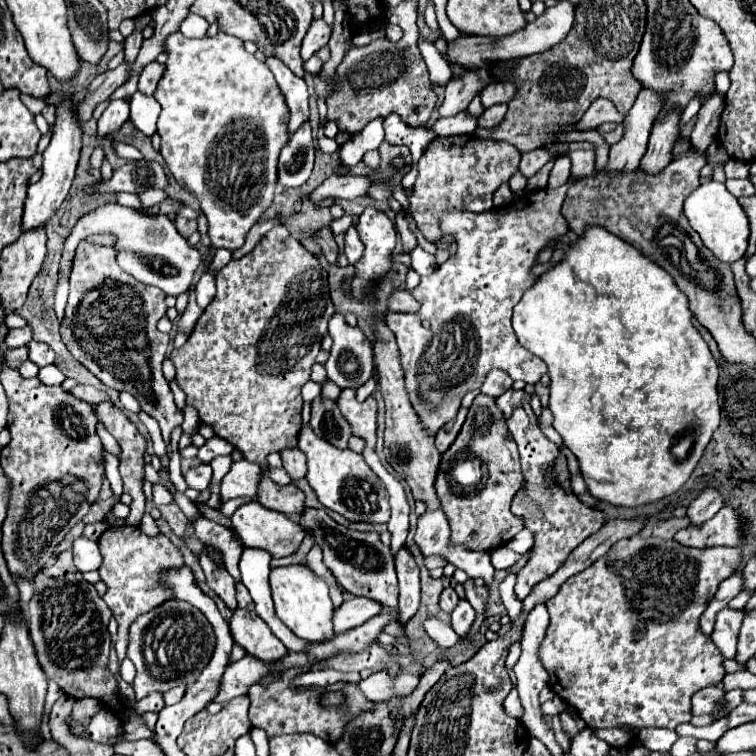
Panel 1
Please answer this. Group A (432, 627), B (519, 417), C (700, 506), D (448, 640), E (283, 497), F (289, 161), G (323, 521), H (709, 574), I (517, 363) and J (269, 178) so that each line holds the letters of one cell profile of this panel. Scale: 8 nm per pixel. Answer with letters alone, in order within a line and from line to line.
A D
B
C
E
F
G
H
I
J

